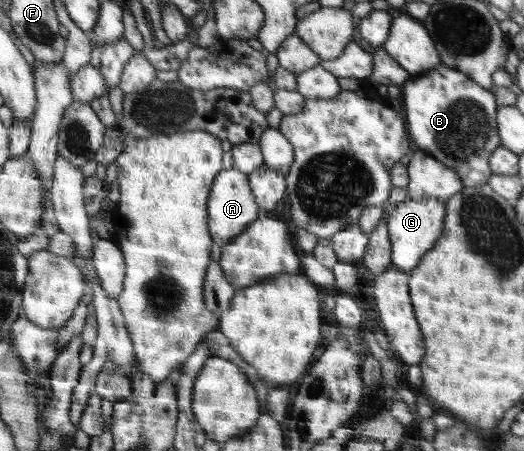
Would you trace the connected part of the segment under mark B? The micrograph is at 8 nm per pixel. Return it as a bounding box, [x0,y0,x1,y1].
[400,63,499,187]

